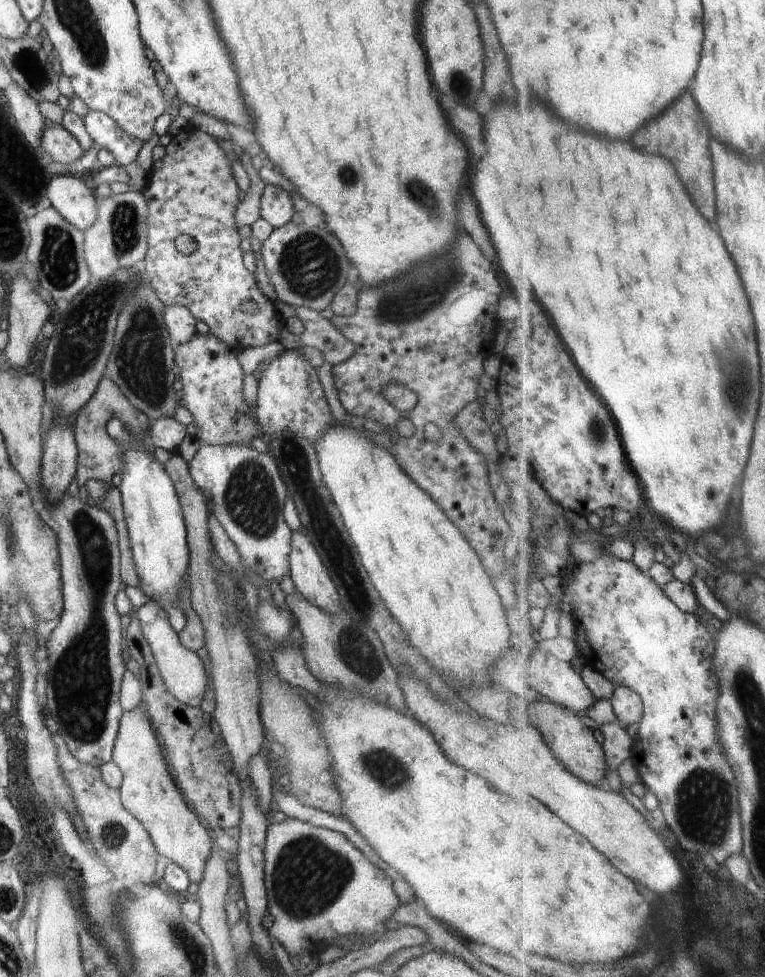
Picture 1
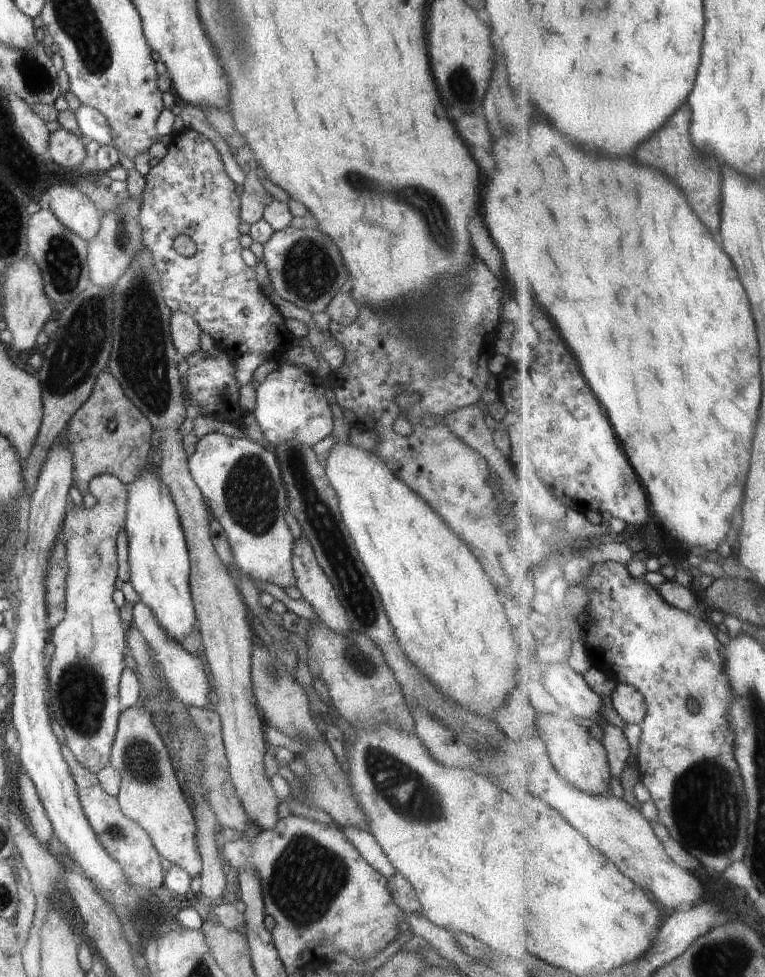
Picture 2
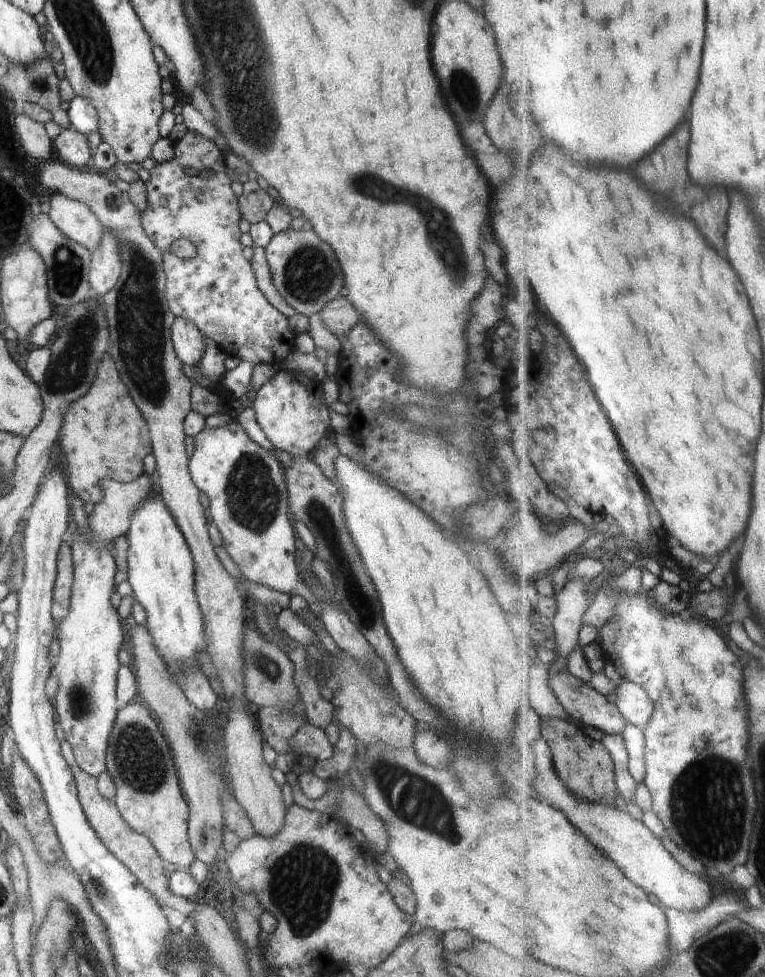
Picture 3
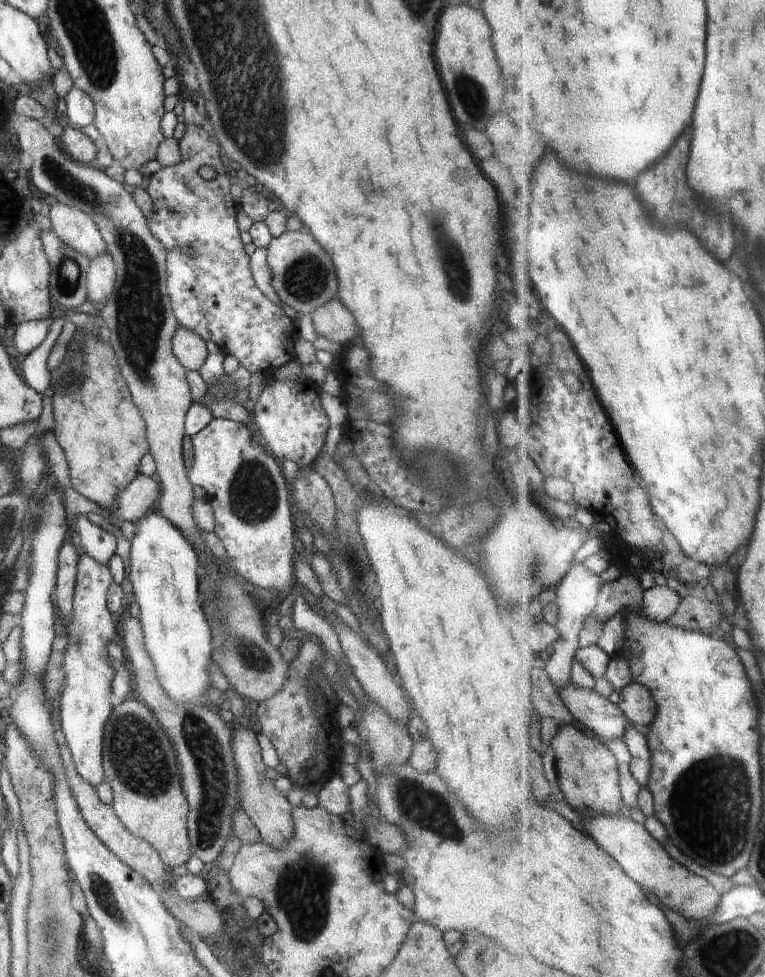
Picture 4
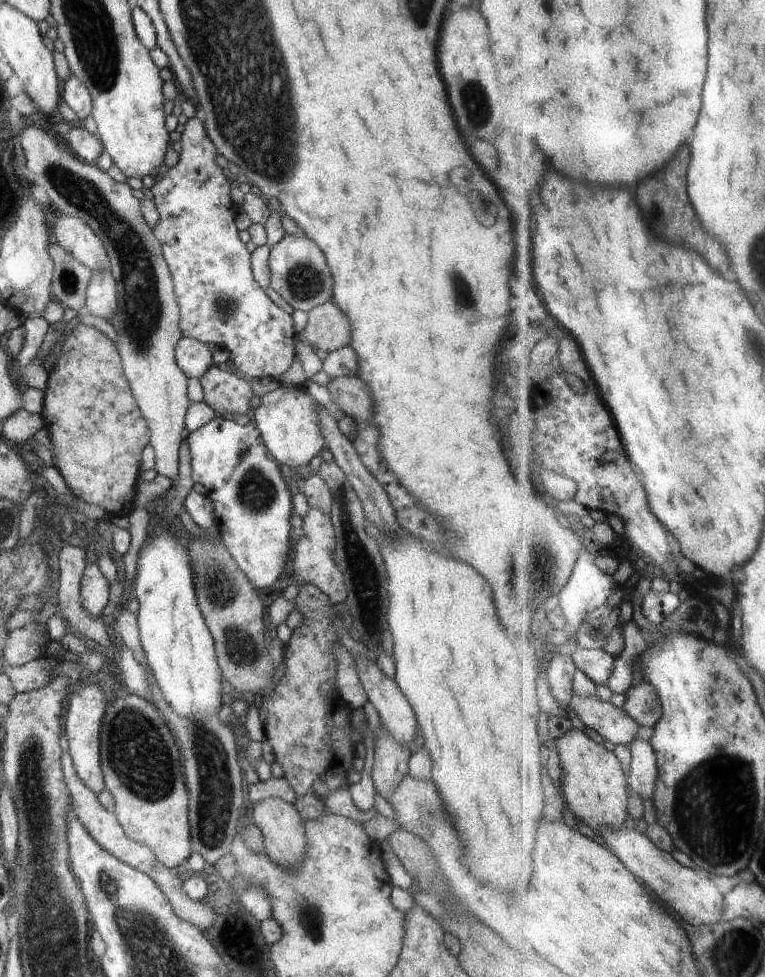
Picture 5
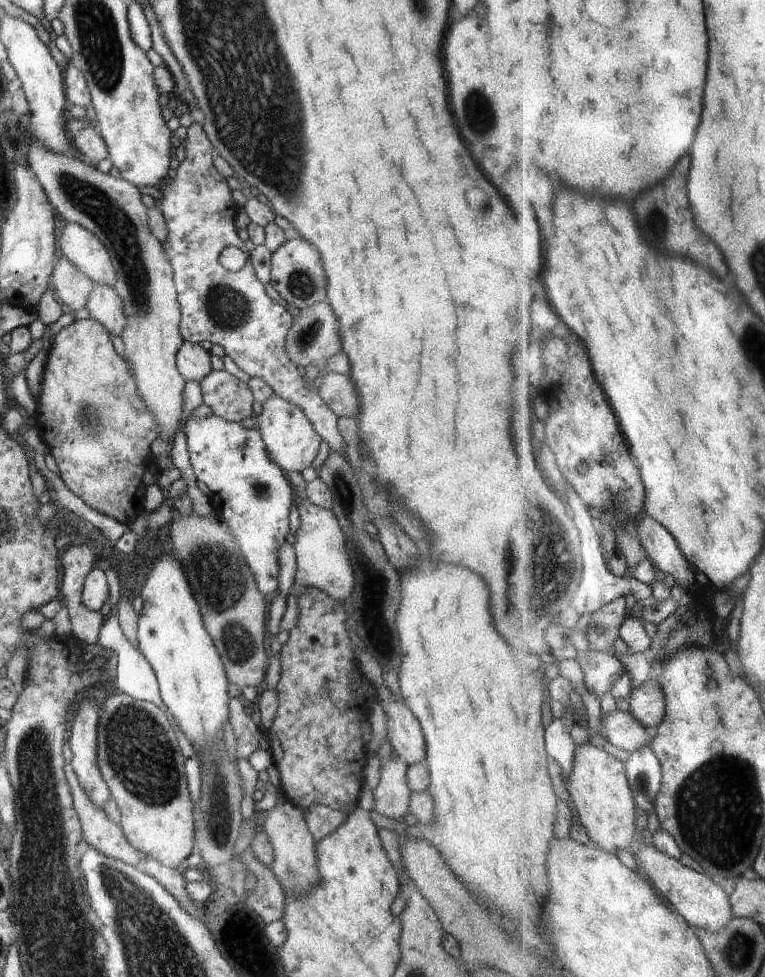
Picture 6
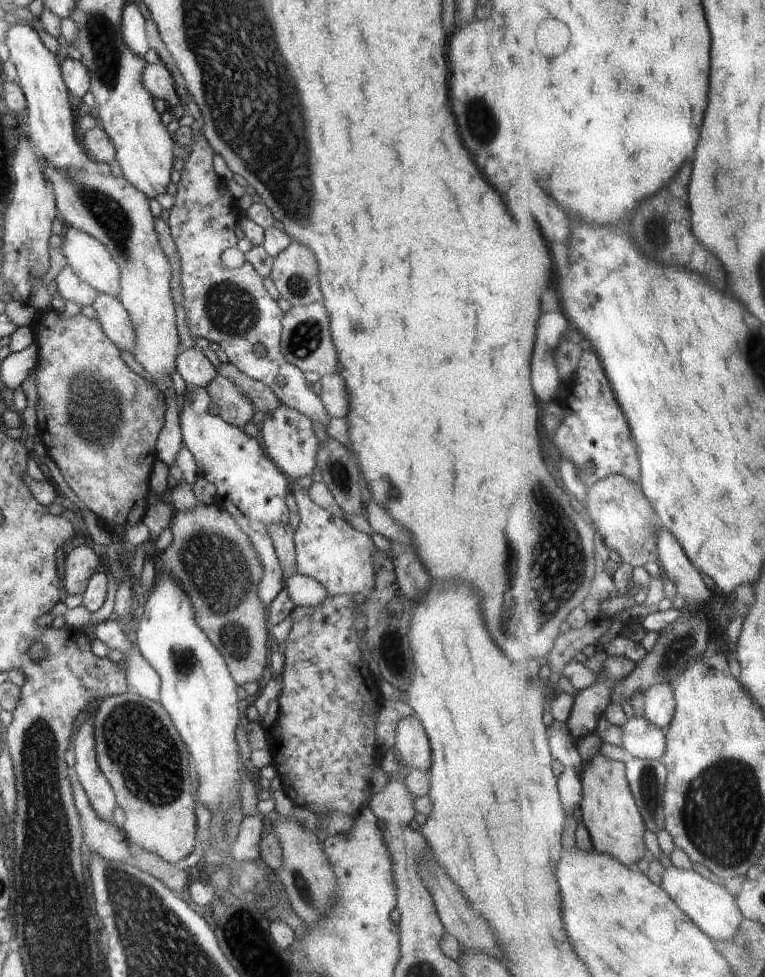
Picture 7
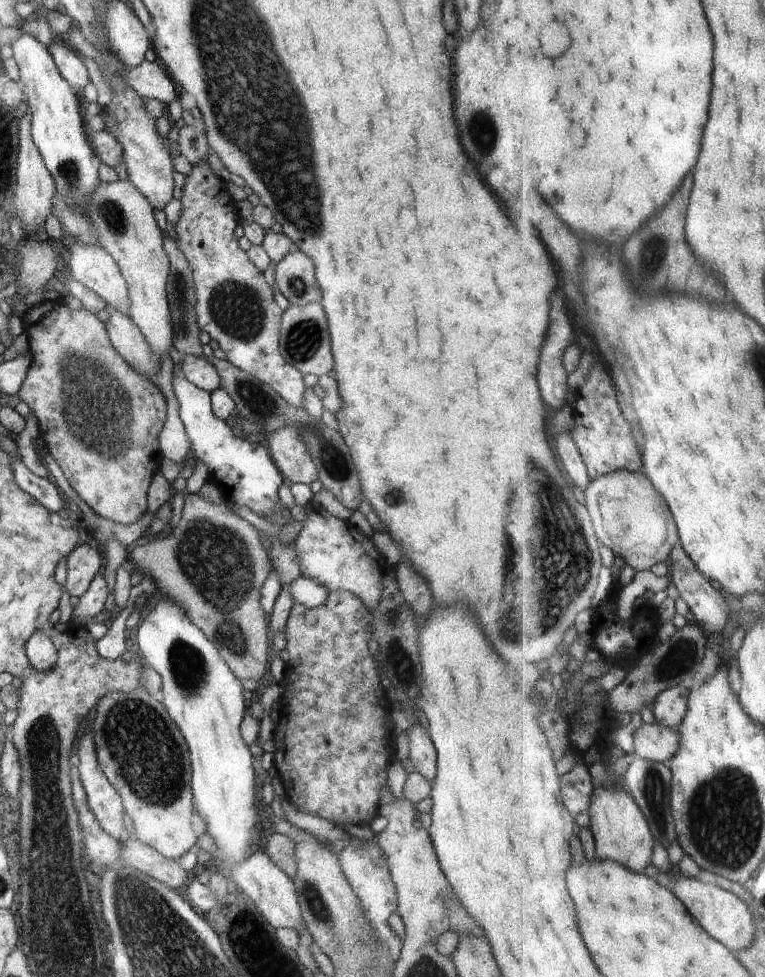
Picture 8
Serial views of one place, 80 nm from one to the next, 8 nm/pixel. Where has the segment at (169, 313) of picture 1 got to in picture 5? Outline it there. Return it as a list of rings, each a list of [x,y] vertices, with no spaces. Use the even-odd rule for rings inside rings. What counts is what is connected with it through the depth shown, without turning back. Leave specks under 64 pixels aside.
[[[182,337],[175,350],[176,364],[188,378],[200,378],[212,366],[212,354],[203,342]]]

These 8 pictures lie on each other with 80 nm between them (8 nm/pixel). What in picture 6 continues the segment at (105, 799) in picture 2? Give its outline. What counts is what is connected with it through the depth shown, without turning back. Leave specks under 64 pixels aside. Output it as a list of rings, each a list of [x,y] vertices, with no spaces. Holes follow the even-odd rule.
[[[65,764],[63,769],[68,786],[71,790],[71,795],[73,796],[75,811],[81,822],[84,842],[98,850],[98,852],[101,852],[103,855],[115,858],[117,861],[128,863],[130,866],[136,866],[140,860],[144,857],[148,857],[128,842],[123,828],[112,821],[112,819],[106,815],[104,809],[98,808],[95,804],[92,804],[92,801],[88,798],[84,788],[80,786],[78,777],[71,767],[71,764]]]

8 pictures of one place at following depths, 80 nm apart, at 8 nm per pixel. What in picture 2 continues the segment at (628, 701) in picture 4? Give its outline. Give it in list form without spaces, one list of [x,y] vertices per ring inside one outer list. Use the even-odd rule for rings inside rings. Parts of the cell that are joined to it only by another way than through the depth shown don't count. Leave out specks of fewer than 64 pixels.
[[[619,683],[612,699],[617,712],[628,725],[643,724],[647,719],[648,702],[638,688]]]

